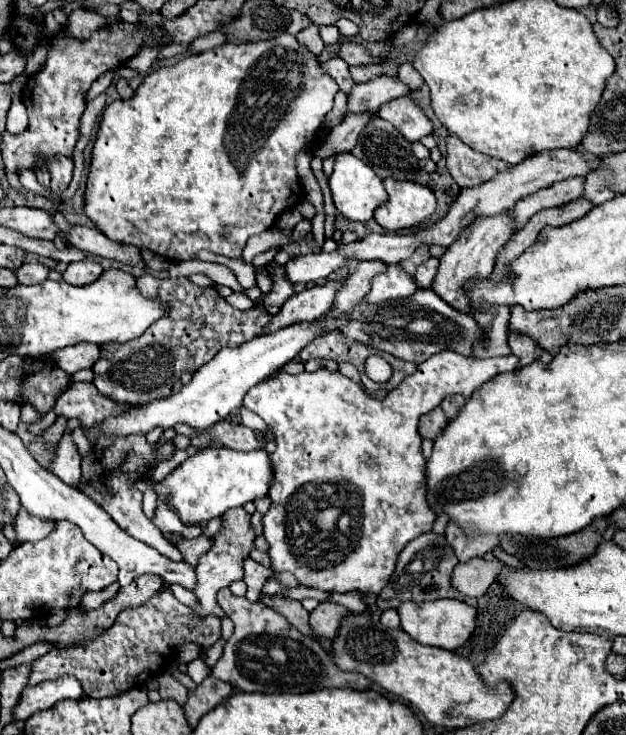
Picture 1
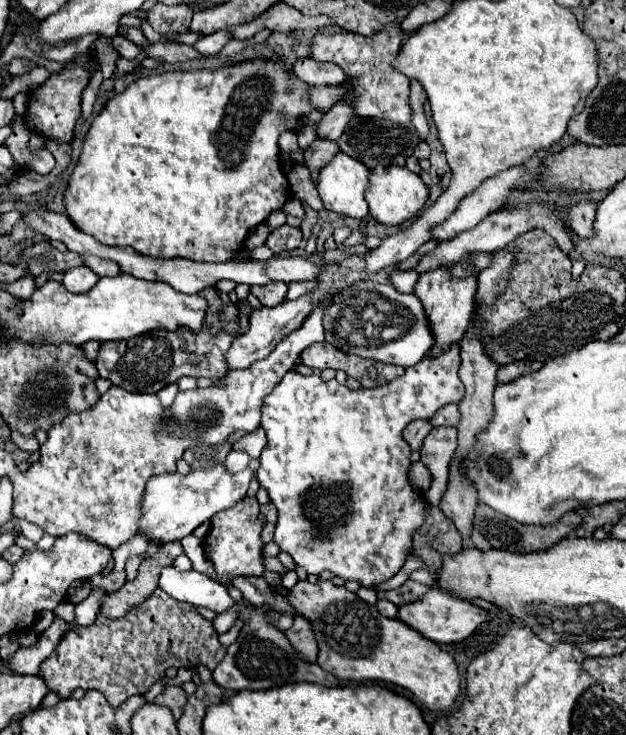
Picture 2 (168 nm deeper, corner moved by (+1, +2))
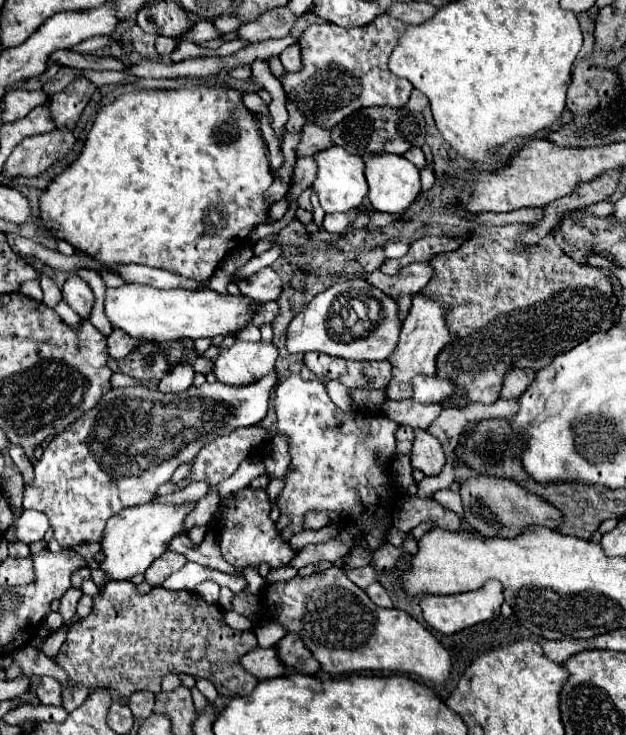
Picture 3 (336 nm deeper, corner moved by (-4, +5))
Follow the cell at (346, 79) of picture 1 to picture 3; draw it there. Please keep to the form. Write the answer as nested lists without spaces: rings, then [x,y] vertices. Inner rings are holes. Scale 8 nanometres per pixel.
[[[298,44],[288,46],[288,48],[280,54],[280,60],[282,60],[282,64],[284,64],[284,68],[286,68],[288,72],[298,72],[298,70],[300,70],[300,48],[298,48]]]

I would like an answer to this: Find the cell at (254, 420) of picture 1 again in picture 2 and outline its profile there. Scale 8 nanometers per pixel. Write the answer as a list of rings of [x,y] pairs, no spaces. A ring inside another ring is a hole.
[[[233,449],[226,457],[224,465],[230,473],[237,473],[246,469],[250,460],[246,453]]]

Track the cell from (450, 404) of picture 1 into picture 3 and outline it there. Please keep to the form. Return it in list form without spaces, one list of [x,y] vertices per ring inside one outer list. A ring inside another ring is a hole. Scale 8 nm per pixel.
[[[386,400],[380,410],[398,424],[406,424],[412,428],[426,428],[430,422],[434,422],[438,418],[438,414],[444,410],[444,406],[440,406],[440,404],[422,406],[420,402],[414,402],[414,400],[400,400],[400,402]]]

